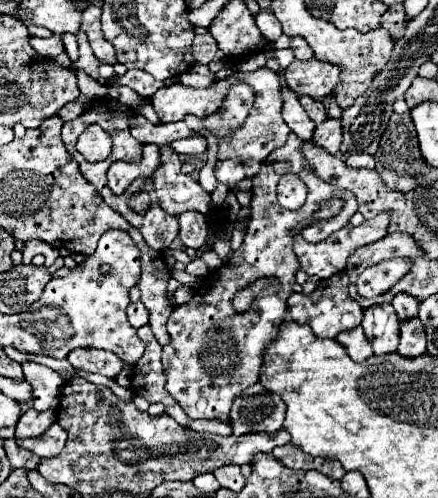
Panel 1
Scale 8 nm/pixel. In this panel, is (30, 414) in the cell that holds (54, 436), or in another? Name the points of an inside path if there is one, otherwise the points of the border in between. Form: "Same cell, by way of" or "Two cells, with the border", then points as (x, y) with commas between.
Two cells, with the border (15, 438), (28, 439), (38, 437), (39, 435), (42, 435), (54, 422), (56, 422)

